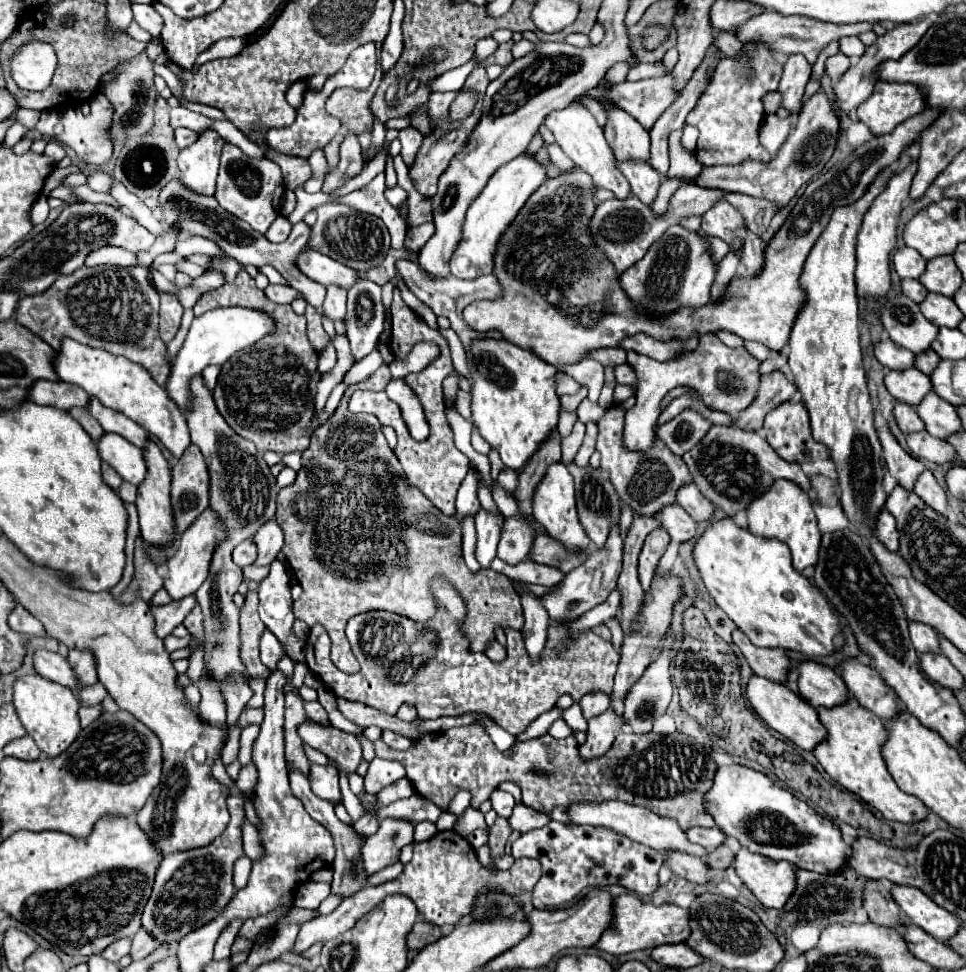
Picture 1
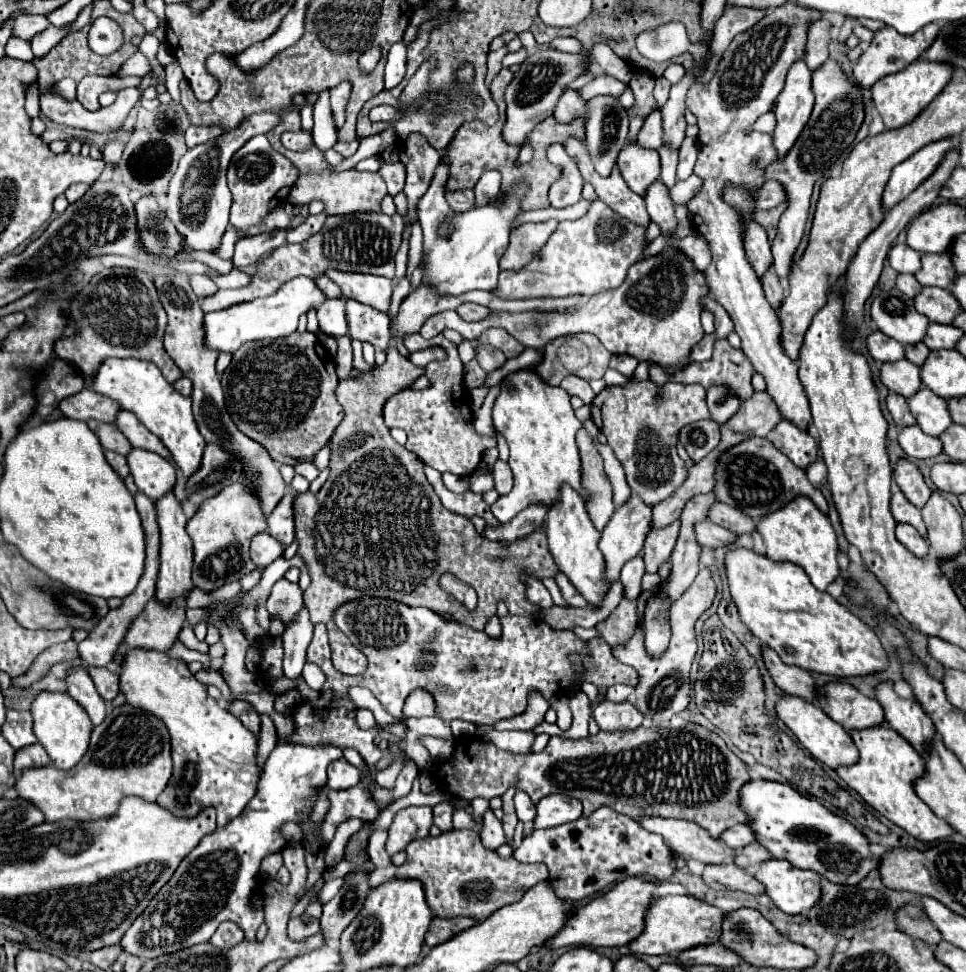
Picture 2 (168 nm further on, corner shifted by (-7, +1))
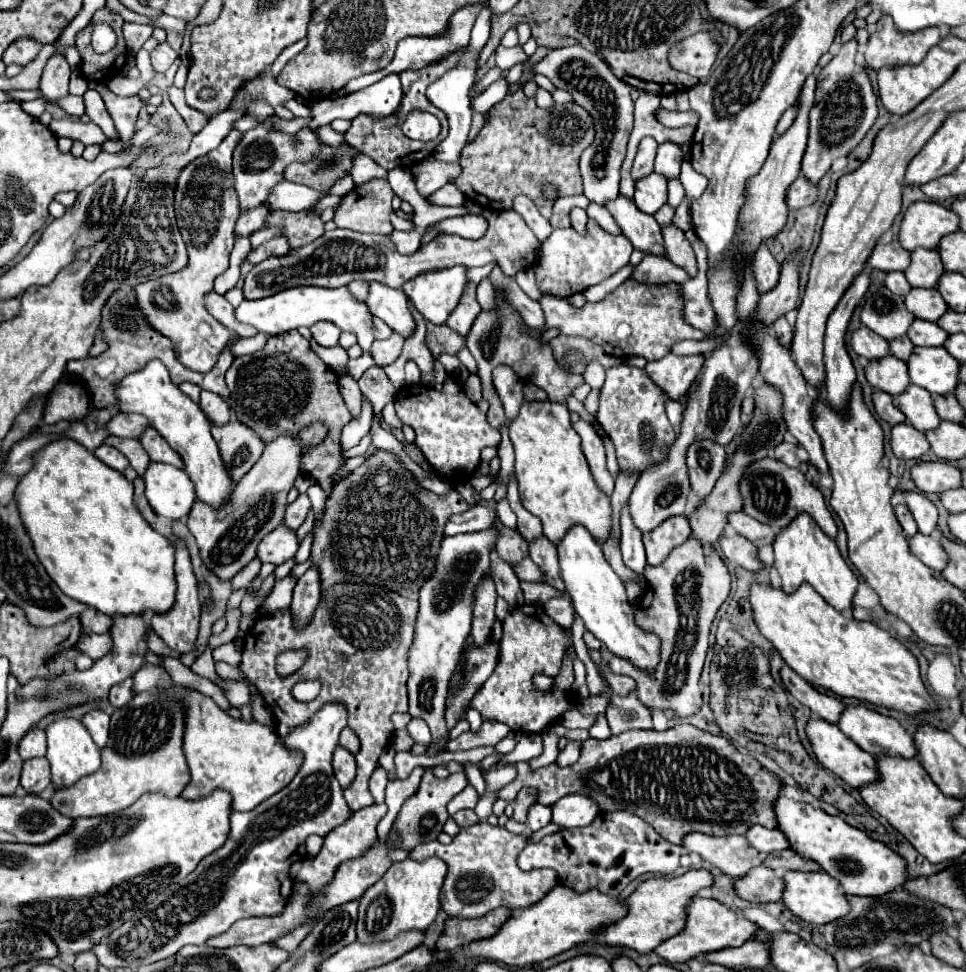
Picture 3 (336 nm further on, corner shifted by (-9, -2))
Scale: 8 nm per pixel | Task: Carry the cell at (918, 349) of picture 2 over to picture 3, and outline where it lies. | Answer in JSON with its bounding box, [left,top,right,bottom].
[889,337,913,361]

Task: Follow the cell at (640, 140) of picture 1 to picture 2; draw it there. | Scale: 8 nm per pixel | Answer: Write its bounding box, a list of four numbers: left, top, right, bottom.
[617,140,659,196]

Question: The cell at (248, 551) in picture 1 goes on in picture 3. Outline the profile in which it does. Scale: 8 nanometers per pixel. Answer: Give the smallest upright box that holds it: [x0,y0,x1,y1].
[257,525,299,565]

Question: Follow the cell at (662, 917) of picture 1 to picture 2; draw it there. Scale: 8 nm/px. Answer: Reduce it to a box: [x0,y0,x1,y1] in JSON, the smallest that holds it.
[629,896,723,956]

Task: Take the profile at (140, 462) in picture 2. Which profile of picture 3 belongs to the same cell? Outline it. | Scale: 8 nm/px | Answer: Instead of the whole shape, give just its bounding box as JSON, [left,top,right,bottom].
[145,463,195,519]

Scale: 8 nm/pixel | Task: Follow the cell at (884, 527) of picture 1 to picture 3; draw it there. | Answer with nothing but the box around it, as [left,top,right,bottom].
[909,533,949,573]

